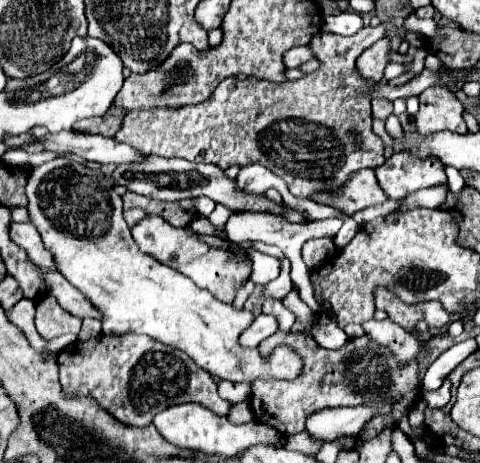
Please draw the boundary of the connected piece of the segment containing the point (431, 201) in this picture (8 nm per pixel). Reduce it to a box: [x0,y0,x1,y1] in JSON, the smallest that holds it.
[399,187,447,209]

